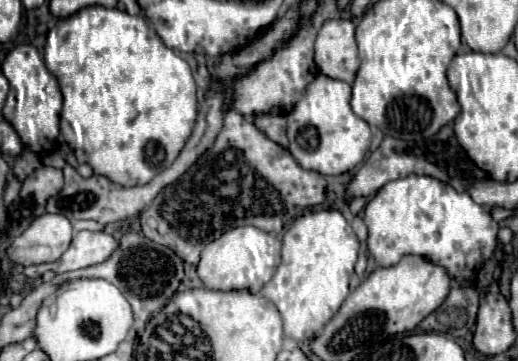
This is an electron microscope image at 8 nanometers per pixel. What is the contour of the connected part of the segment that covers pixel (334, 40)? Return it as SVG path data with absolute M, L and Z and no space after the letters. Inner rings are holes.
M334 18L326 20L316 36L316 64L322 74L348 82L354 82L358 72L358 48L354 40L354 24L350 20Z

